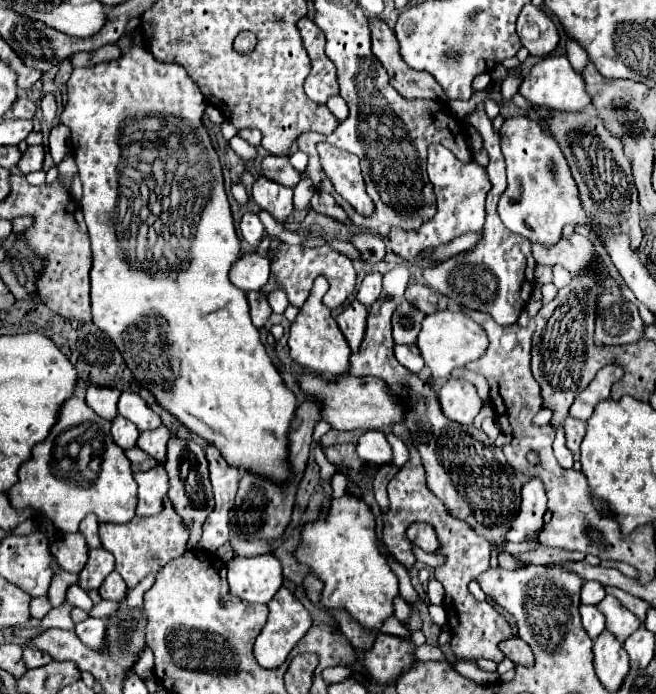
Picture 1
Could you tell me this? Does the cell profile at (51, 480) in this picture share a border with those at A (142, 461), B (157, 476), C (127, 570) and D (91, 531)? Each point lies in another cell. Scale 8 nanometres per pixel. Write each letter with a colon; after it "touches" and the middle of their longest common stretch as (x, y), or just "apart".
A: touches (128, 460)
B: touches (136, 493)
C: touches (117, 523)
D: touches (84, 518)

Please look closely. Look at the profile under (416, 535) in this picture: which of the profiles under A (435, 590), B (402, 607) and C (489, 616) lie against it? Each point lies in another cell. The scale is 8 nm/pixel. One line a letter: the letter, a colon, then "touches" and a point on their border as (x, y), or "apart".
A: apart
B: apart
C: touches (426, 522)

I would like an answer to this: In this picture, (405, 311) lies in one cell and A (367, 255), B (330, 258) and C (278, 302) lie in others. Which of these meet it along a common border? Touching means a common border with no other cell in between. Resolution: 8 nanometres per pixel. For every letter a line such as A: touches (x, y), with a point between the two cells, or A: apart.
A: apart
B: apart
C: apart

